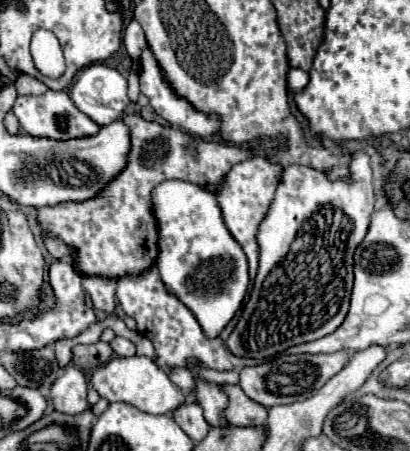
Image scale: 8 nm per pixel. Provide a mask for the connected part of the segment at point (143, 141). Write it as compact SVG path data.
M124 115L122 121L132 133L128 167L94 199L38 209L42 231L60 237L74 249L76 271L82 275L122 277L126 273L138 275L146 271L158 257L158 229L152 215L150 191L168 179L182 179L216 191L224 173L250 157L244 149L218 141L202 141L176 127L144 121L140 115Z

